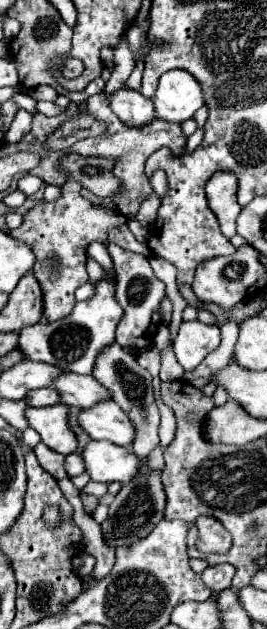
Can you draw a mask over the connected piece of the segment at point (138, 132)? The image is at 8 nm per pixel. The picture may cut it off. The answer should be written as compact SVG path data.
M96 94L92 98L88 98L88 102L84 104L84 114L90 114L94 116L98 122L106 124L106 132L96 136L96 138L84 138L80 142L76 142L74 146L70 146L68 150L64 150L62 154L70 154L70 152L76 152L76 154L82 154L82 156L106 156L106 158L118 158L116 166L114 166L114 176L118 176L122 180L122 184L126 186L126 192L114 200L110 198L96 198L92 192L88 192L87 189L81 189L81 195L90 200L94 206L105 206L120 212L122 216L126 218L136 218L138 214L138 206L150 198L152 194L152 186L148 186L148 178L144 174L144 162L146 158L156 152L158 148L162 146L168 146L172 148L172 154L174 156L182 156L186 152L186 136L182 132L182 126L180 124L170 124L166 120L158 120L154 118L152 122L144 124L144 126L126 126L120 122L118 116L114 116L114 112L110 112L108 108L108 98L104 94Z

